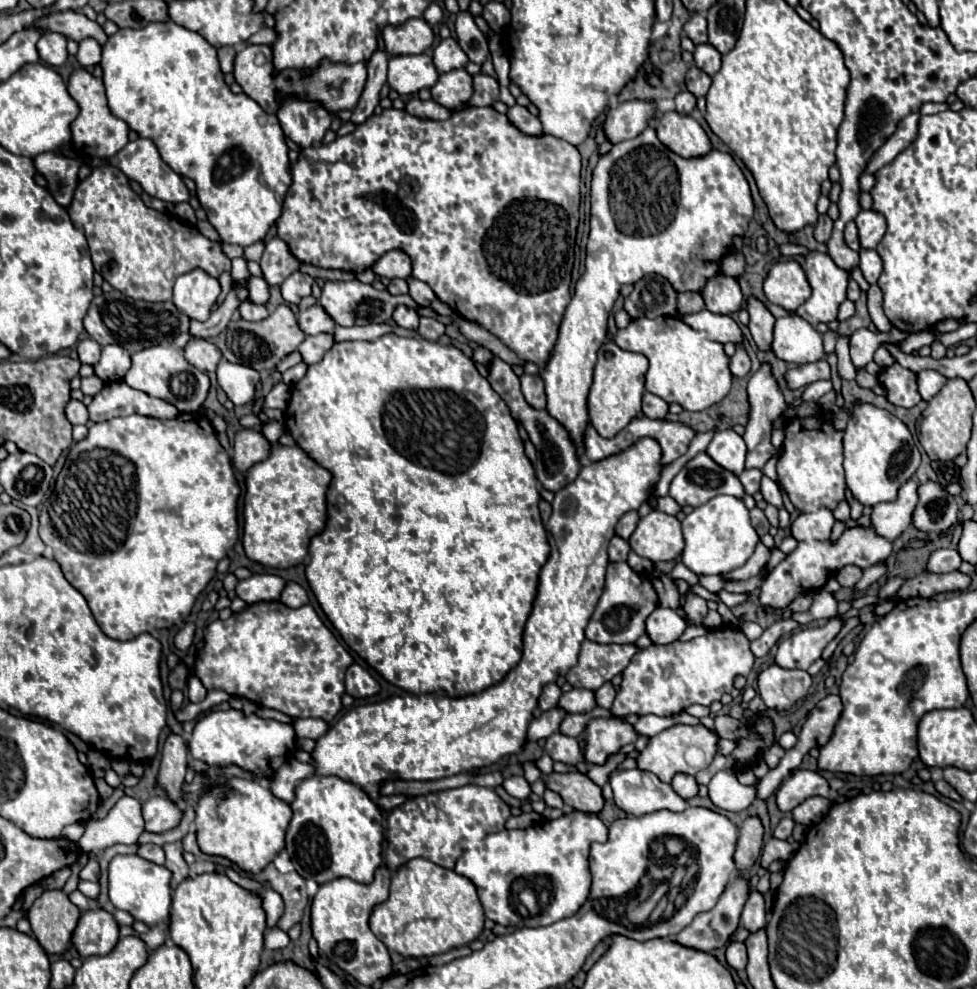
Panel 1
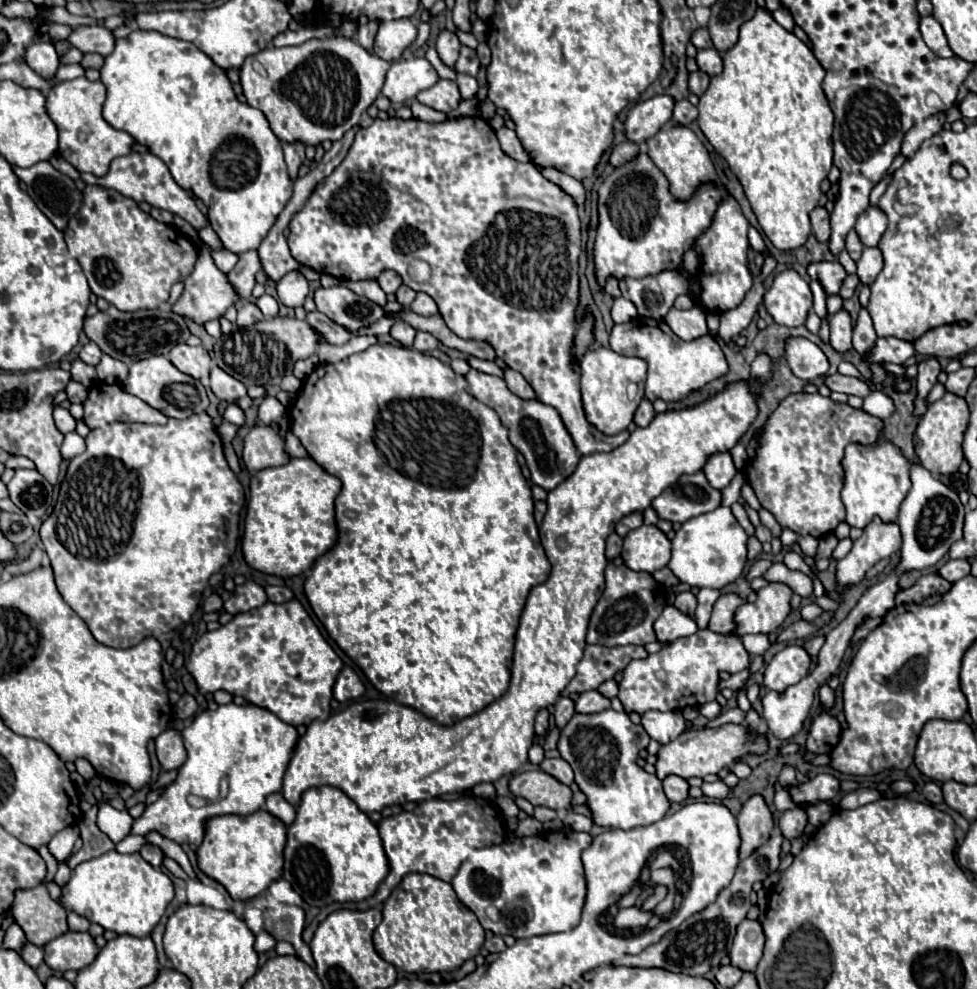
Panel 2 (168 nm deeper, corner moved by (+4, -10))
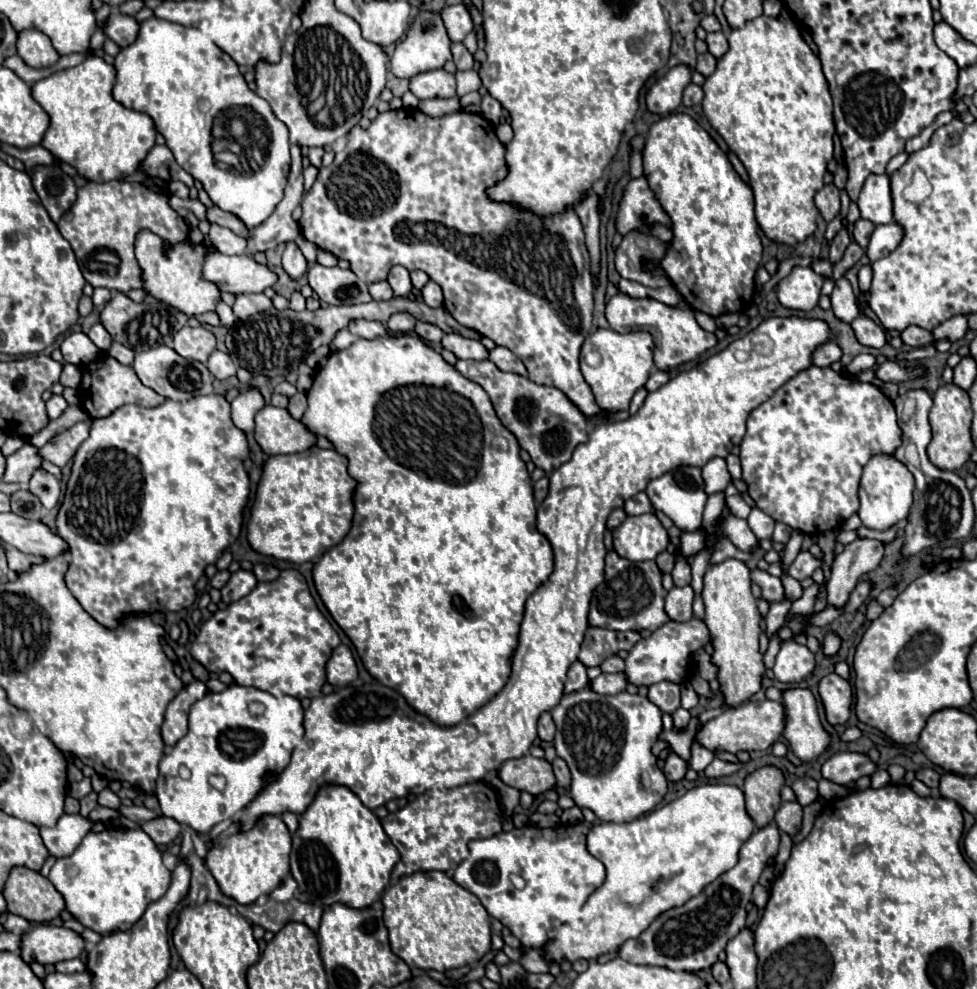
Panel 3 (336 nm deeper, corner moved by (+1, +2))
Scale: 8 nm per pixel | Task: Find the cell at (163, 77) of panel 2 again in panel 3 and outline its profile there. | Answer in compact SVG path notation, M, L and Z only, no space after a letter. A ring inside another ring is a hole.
M148 18L140 22L138 40L120 50L114 66L114 98L124 106L154 118L156 130L166 138L166 146L172 148L176 162L204 186L218 208L236 214L248 228L262 224L274 212L284 196L290 172L288 128L274 116L270 104L248 88L238 64L214 44L210 36L202 34L198 28Z

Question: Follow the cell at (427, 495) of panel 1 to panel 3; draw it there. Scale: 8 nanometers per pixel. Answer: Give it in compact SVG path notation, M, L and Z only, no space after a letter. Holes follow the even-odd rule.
M388 334L374 340L358 338L350 348L332 352L326 366L314 378L302 422L310 432L326 436L334 448L348 458L348 472L358 482L354 494L356 512L350 532L338 546L326 550L320 562L314 566L314 584L324 606L352 640L364 668L372 678L388 688L396 688L396 692L404 696L410 708L422 716L428 716L434 724L456 726L488 700L492 700L508 682L510 658L518 646L526 598L540 584L544 584L554 570L552 546L536 528L532 480L528 476L526 464L520 458L520 446L516 438L502 426L488 394L476 382L464 378L438 352L426 346L418 336L410 334Z

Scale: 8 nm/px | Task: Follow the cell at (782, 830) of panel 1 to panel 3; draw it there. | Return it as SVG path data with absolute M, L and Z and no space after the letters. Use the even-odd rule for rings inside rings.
M768 824L756 830L744 842L740 860L734 868L718 876L686 904L662 912L638 938L626 940L618 948L618 956L634 964L664 966L682 972L698 972L710 968L718 960L718 954L726 948L728 940L732 940L746 926L746 904L752 898L752 888L758 882L768 860L776 856L778 842L780 830L776 824Z

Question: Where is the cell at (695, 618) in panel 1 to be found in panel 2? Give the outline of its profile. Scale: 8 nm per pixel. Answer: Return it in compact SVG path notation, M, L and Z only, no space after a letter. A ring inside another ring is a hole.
M681 592L677 598L675 598L675 608L679 612L685 612L687 616L695 616L695 608L697 608L697 600L691 592Z

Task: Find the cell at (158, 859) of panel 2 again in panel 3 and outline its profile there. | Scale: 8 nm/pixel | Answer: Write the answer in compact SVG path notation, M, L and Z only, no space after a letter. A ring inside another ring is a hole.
M158 816L154 820L148 820L142 824L142 830L158 844L158 846L168 846L174 842L180 834L180 824L168 816Z

